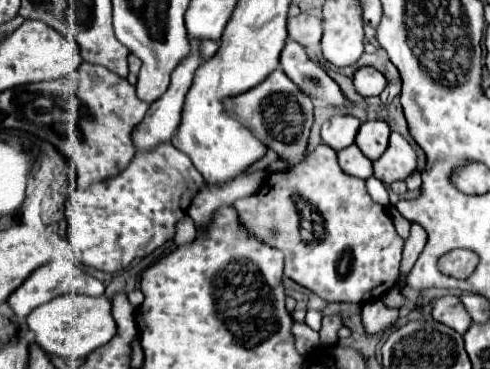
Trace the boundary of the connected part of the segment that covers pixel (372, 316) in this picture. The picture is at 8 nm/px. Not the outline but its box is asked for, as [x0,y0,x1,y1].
[361,300,399,334]

